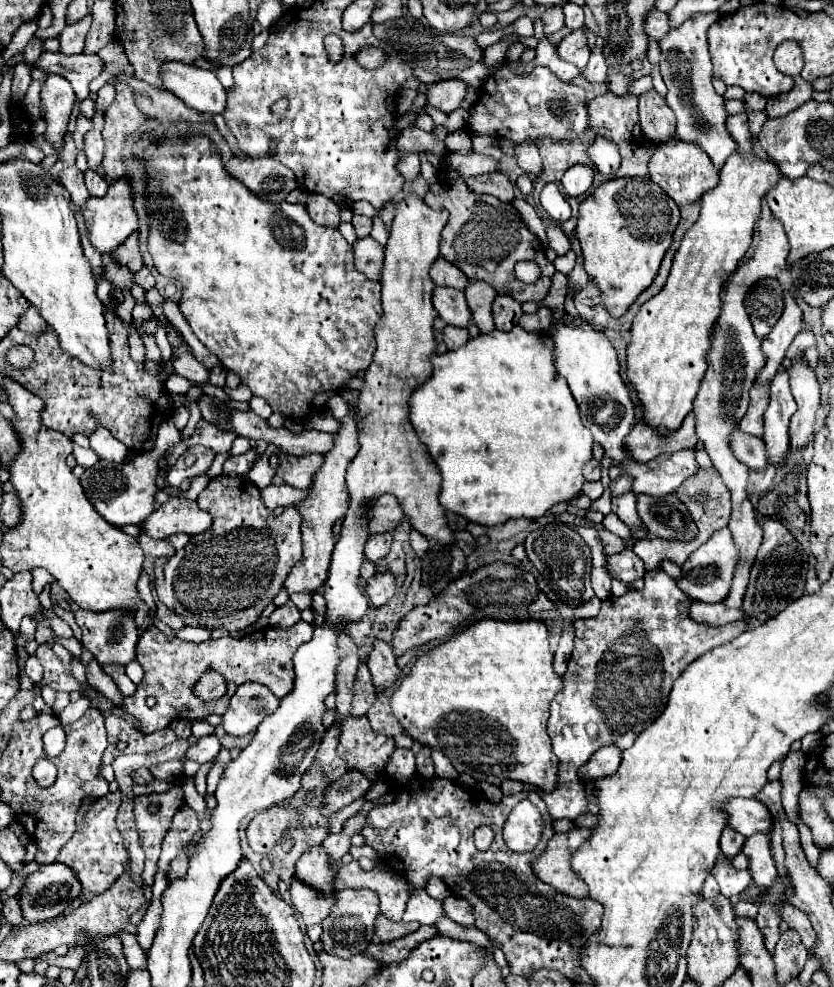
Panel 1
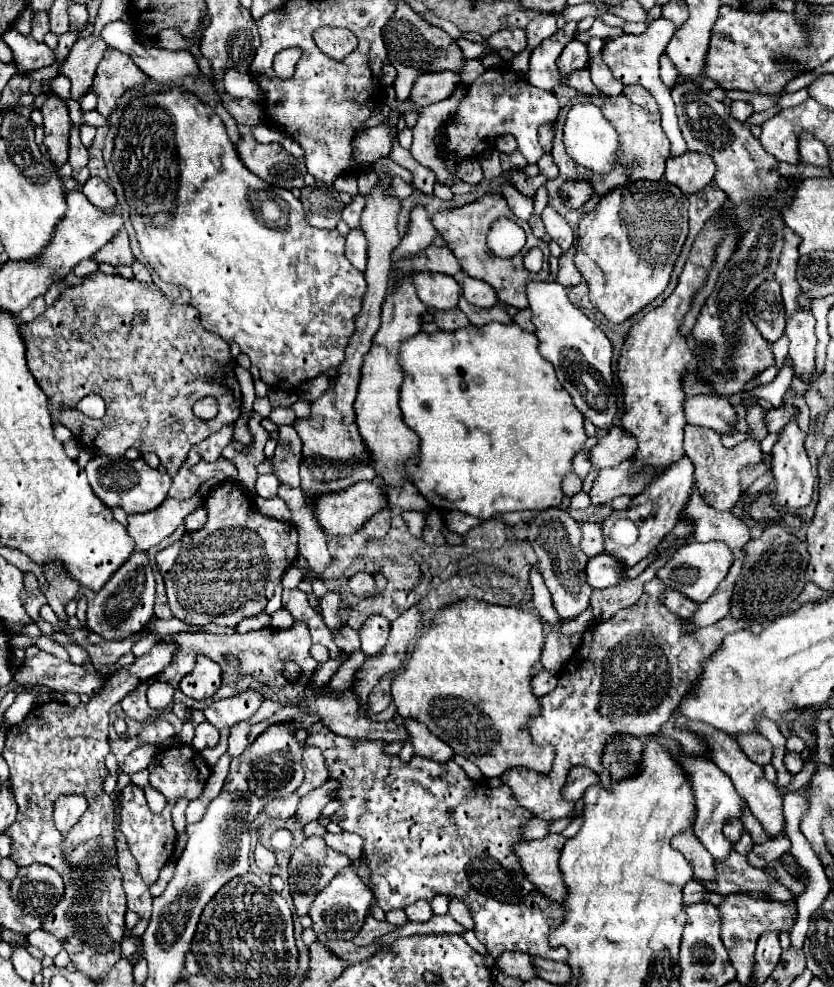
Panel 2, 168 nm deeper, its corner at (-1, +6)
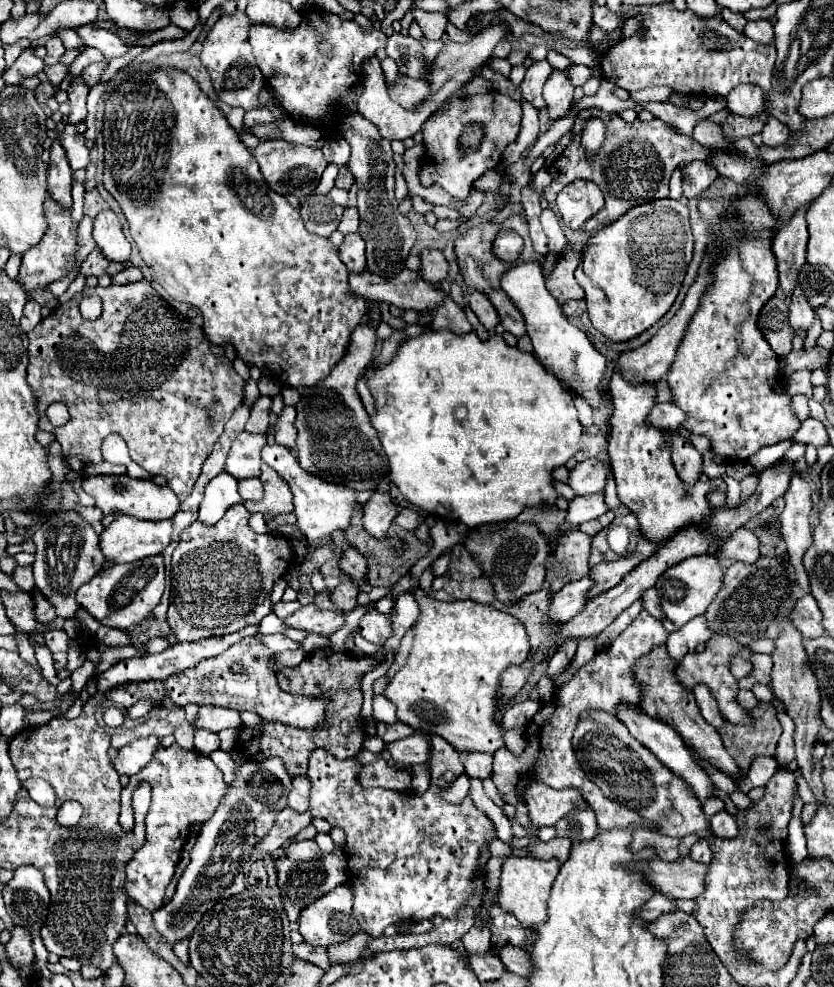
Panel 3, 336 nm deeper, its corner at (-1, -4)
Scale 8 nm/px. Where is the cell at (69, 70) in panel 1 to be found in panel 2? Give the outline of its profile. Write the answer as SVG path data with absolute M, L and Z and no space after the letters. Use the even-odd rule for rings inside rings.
M17 30L5 32L3 40L13 50L19 72L29 72L55 64L55 52L43 42L35 42L29 36L21 36Z

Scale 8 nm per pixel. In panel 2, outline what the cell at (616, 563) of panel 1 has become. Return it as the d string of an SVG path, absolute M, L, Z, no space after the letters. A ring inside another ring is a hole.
M603 552L595 558L589 558L589 562L587 562L587 582L593 588L609 588L623 578L625 570L627 568L623 564L619 564L619 560L615 560L615 556L607 556Z

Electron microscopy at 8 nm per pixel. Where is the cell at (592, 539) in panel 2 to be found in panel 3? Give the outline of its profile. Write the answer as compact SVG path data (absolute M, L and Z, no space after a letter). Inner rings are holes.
M581 530L565 532L551 558L547 558L547 588L559 592L565 584L581 580L589 572L591 538Z

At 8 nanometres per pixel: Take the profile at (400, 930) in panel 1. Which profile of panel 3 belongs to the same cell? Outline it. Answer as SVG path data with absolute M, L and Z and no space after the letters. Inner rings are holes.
M357 932L351 940L347 942L339 942L339 944L331 944L327 946L327 954L329 954L329 962L331 964L345 964L345 962L355 962L361 958L361 952L365 950L365 944L369 942L369 934Z

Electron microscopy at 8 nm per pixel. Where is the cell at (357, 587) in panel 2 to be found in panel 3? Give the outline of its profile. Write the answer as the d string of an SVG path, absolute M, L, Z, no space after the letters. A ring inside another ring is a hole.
M349 578L341 580L341 584L339 584L335 590L329 592L331 602L333 602L339 610L343 610L343 612L349 612L349 610L355 608L357 596L359 596L359 586L357 586L355 582L351 582Z

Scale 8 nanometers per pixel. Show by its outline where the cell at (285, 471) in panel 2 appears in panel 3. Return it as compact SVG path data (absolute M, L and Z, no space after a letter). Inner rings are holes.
M261 464L259 480L263 482L265 496L259 502L242 502L250 513L261 512L265 516L265 520L269 522L271 518L275 518L281 512L293 512L291 490L287 490L287 482L283 482L283 478L279 478L279 474L275 474L275 470L271 470L267 464Z

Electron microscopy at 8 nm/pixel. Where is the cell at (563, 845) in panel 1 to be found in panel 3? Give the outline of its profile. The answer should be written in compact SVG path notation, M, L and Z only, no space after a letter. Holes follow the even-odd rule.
M511 856L501 864L501 886L499 886L499 906L513 914L521 926L529 928L533 924L547 920L547 900L553 886L553 880L559 872L559 860L541 860L541 858L517 858Z

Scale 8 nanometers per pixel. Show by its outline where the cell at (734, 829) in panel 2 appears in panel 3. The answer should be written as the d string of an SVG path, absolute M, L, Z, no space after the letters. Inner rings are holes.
M725 810L717 812L715 816L711 816L711 830L719 838L735 838L735 834L739 832L735 818Z

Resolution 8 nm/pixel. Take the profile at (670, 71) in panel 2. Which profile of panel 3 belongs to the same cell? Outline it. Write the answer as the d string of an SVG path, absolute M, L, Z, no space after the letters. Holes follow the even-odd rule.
M671 2L651 4L651 6L637 6L631 12L627 12L625 18L637 18L639 16L639 28L633 36L623 38L613 48L607 48L601 56L601 70L607 80L611 80L615 86L631 92L641 90L649 86L667 86L677 94L685 96L727 96L729 90L733 90L739 84L759 84L763 92L767 94L771 90L771 78L773 78L773 64L775 64L775 46L761 46L747 38L745 34L733 30L717 12L713 18L701 18L693 14L691 10L679 12Z

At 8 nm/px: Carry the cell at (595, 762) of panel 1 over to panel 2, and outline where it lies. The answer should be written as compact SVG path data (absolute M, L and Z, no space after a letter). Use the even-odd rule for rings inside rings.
M575 766L571 768L569 776L567 776L567 788L565 788L565 796L567 800L579 800L583 796L583 792L587 790L587 786L597 784L599 782L599 774L593 772L587 766Z

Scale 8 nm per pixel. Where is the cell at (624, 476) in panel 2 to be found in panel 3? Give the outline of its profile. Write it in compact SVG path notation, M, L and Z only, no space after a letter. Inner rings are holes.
M601 492L599 494L585 494L585 496L575 496L573 500L569 500L565 520L571 524L583 524L593 518L599 518L601 514L605 514L603 494Z

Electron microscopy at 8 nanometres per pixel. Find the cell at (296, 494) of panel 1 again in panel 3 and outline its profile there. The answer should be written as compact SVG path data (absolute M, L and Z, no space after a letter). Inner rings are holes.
M247 478L239 482L239 494L243 500L259 500L263 498L263 484L259 478Z

